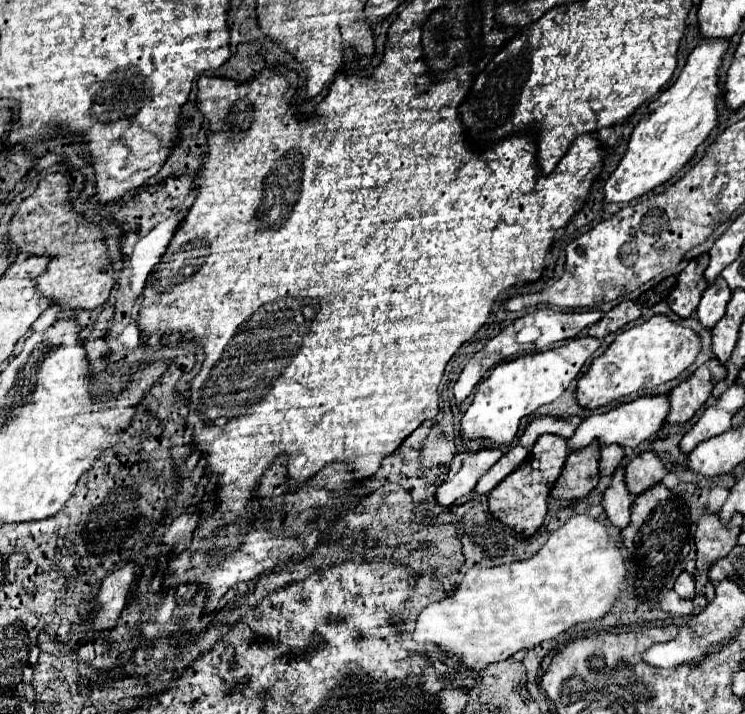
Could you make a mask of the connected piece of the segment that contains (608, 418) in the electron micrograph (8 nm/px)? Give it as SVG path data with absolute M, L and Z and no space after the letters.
M640 396L632 402L626 402L626 404L620 404L604 414L598 414L598 416L590 416L590 418L584 418L582 424L576 428L574 436L568 440L570 448L572 450L578 450L578 448L584 448L588 444L592 444L594 440L598 440L600 444L620 444L620 446L638 446L640 442L648 440L654 432L660 430L662 422L666 420L668 416L668 410L670 410L670 402L666 396Z

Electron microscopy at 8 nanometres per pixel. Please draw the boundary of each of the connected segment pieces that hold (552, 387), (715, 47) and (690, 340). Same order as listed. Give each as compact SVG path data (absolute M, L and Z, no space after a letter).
M580 336L560 348L524 354L524 356L518 356L516 360L498 364L492 370L492 374L478 384L474 402L462 416L462 422L460 422L462 438L492 440L500 446L512 444L518 434L520 420L532 414L536 408L560 398L562 392L570 386L570 382L578 376L584 362L598 350L598 346L600 346L598 338Z
M702 40L700 46L692 50L688 56L686 66L682 68L678 80L658 98L654 98L648 106L648 118L642 118L638 126L634 128L628 150L624 158L620 160L618 168L610 174L610 178L604 184L604 198L606 202L630 202L634 198L640 198L654 188L666 184L672 176L676 176L696 154L696 148L708 138L712 128L716 126L716 100L718 100L718 68L722 64L722 56L728 48L728 40Z
M652 316L648 322L618 334L608 350L592 360L588 372L578 380L576 402L582 408L600 408L636 392L648 392L678 378L696 360L698 352L700 338L690 328L666 316Z

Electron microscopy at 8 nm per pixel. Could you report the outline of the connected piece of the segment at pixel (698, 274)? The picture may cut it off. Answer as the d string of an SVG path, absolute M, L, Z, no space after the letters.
M708 254L690 260L686 270L678 276L676 288L670 292L670 296L666 300L668 306L672 308L672 312L676 312L682 318L688 318L696 310L704 290L708 288L706 280L704 280L706 268L708 268Z

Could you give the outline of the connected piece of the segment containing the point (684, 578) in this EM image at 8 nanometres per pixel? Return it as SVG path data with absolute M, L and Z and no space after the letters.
M682 572L674 584L674 590L678 596L686 598L686 600L692 600L696 596L694 592L694 578L688 574L688 572Z

